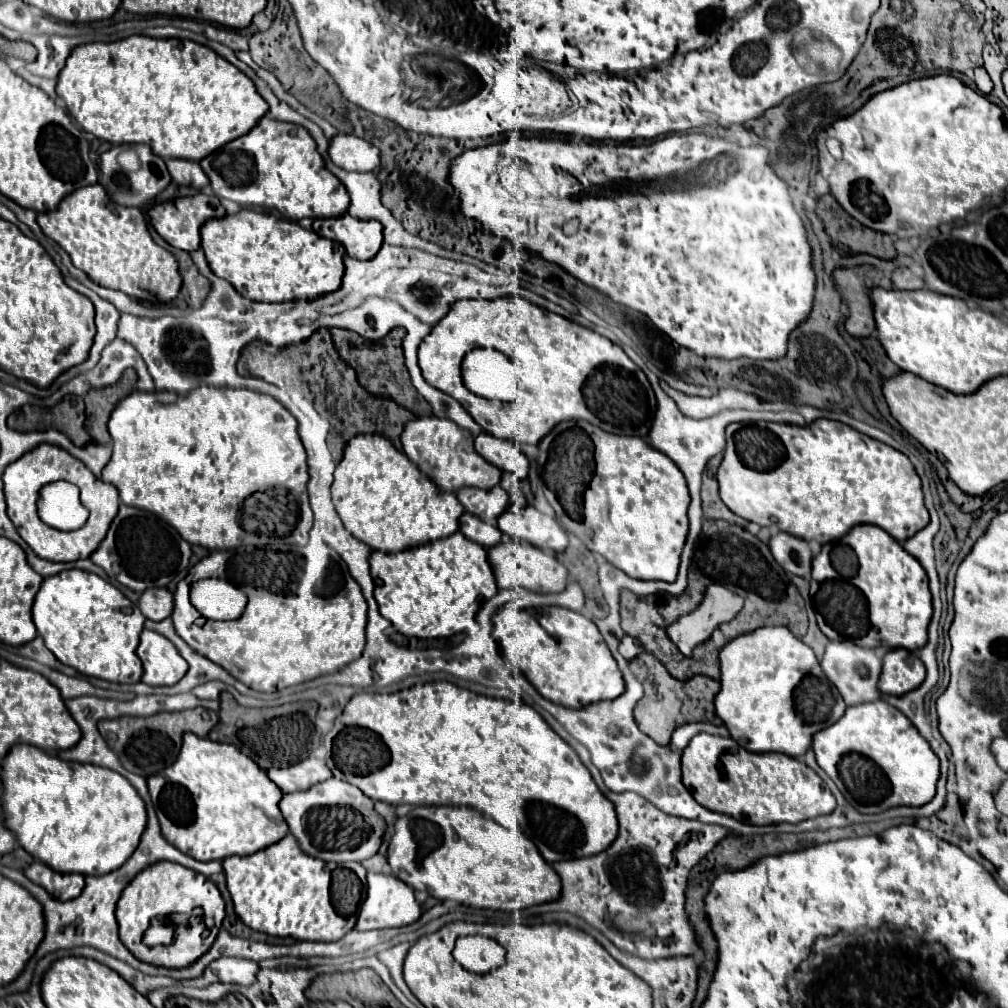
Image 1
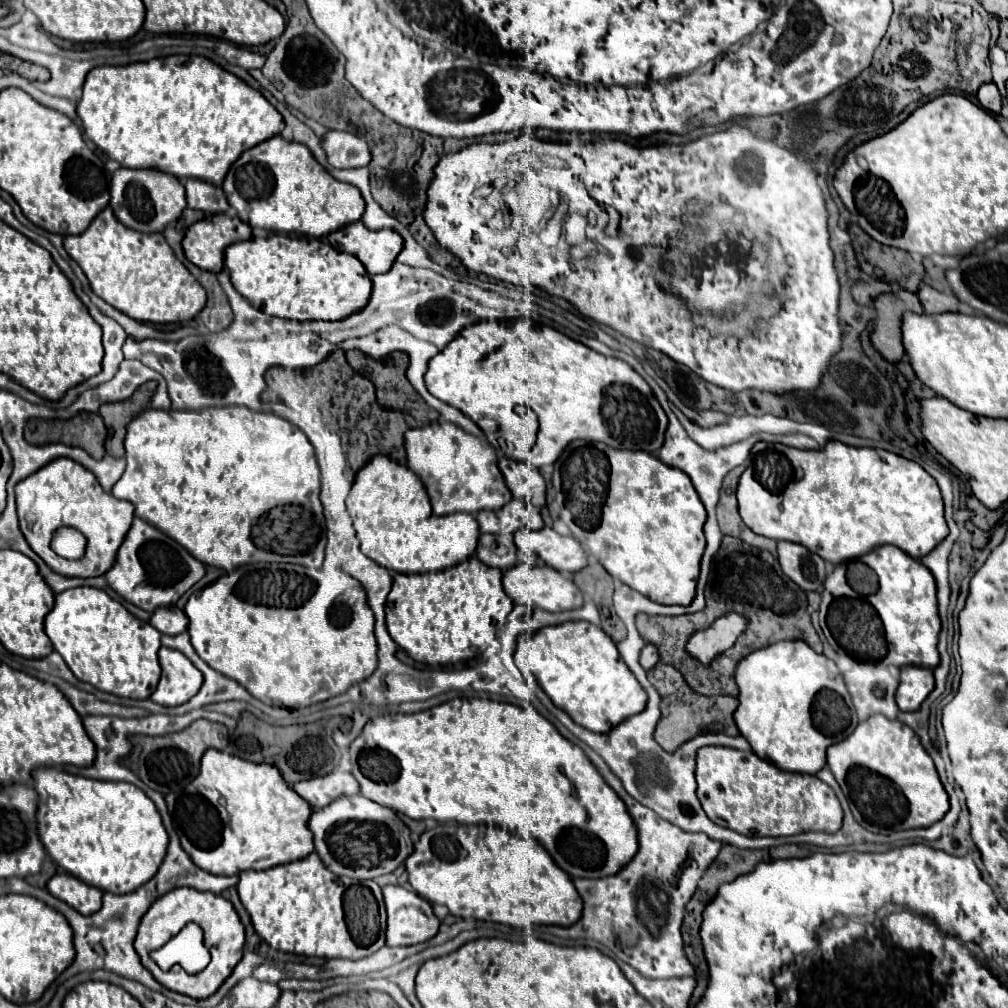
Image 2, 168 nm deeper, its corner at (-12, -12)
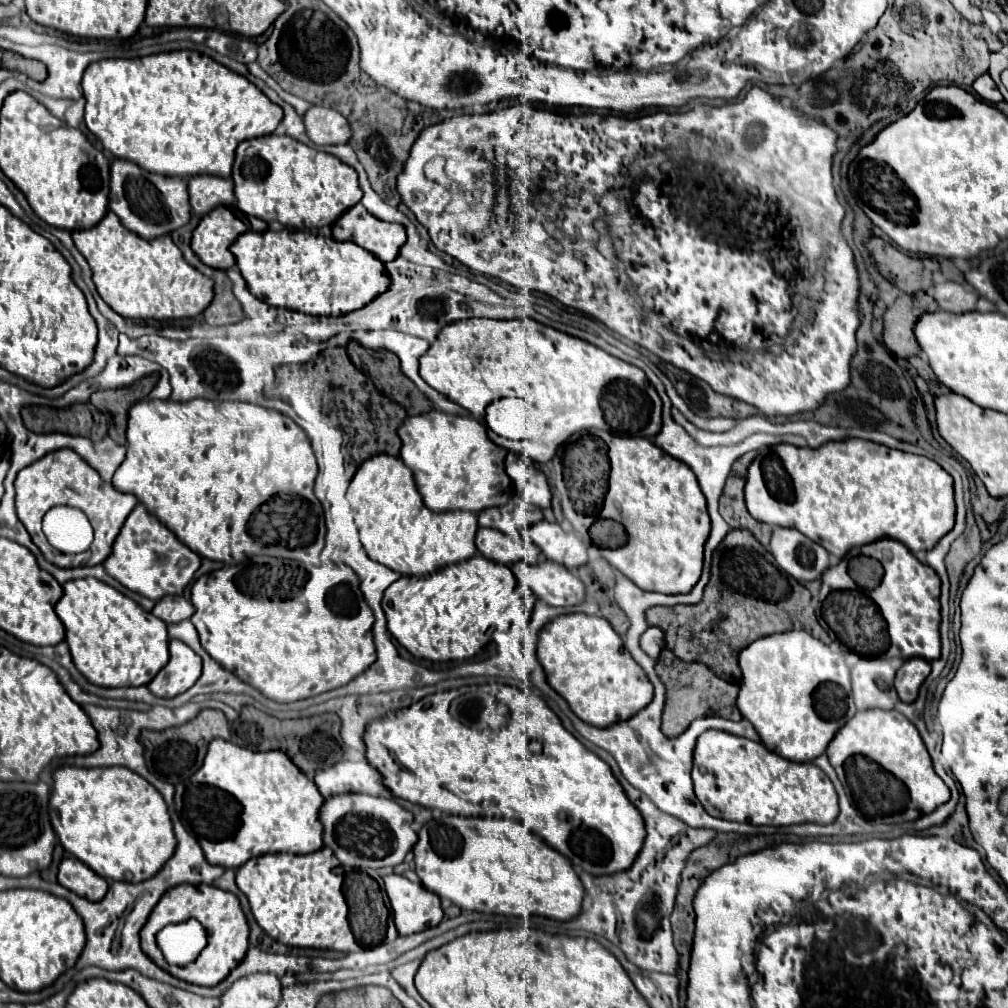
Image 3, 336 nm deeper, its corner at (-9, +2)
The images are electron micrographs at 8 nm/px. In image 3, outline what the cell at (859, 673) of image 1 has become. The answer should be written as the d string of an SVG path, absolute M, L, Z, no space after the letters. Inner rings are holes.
M860 658L852 666L852 690L858 710L892 710L898 702L894 688L896 670L884 658Z

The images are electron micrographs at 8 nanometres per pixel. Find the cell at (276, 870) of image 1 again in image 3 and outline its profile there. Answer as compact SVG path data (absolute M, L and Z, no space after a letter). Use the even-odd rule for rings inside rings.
M322 848L312 854L264 854L248 860L238 868L236 884L250 902L256 922L272 936L276 942L298 948L320 948L320 950L338 950L338 952L356 952L360 944L356 942L350 922L348 922L348 904L342 894L344 870L332 850Z

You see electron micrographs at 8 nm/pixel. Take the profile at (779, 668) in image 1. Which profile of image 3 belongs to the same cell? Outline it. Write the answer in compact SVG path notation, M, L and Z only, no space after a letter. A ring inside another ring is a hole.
M792 630L784 634L770 634L758 638L740 652L742 684L738 694L738 708L746 720L750 720L764 740L764 746L788 760L812 762L826 752L828 742L854 714L856 706L852 702L850 668L844 656L804 630Z

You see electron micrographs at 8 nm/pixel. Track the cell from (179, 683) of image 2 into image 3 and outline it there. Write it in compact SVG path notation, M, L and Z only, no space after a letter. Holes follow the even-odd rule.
M170 640L170 662L148 684L160 698L174 698L196 684L202 674L202 658L180 640Z

